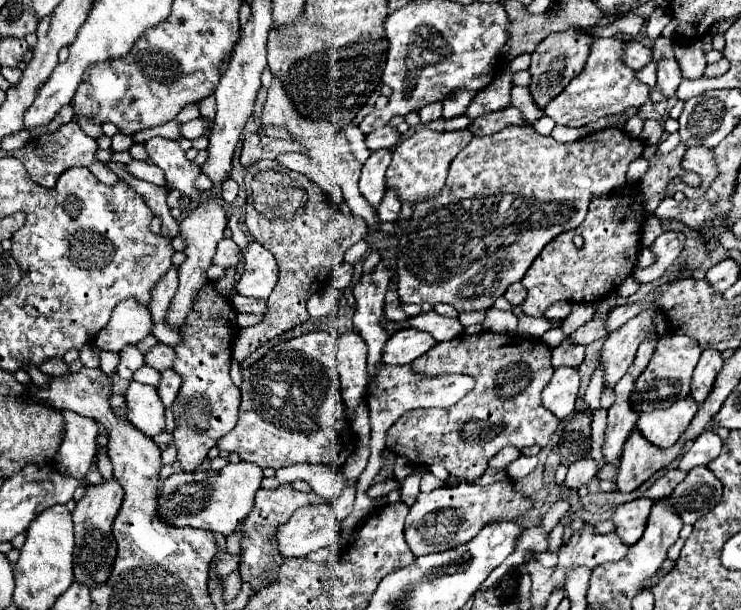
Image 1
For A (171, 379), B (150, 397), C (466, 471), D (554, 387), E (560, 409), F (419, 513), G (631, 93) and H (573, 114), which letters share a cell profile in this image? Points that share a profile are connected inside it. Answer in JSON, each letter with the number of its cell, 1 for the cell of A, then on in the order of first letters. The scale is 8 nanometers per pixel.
{"A":1,"B":2,"C":3,"D":4,"E":4,"F":5,"G":6,"H":6}

